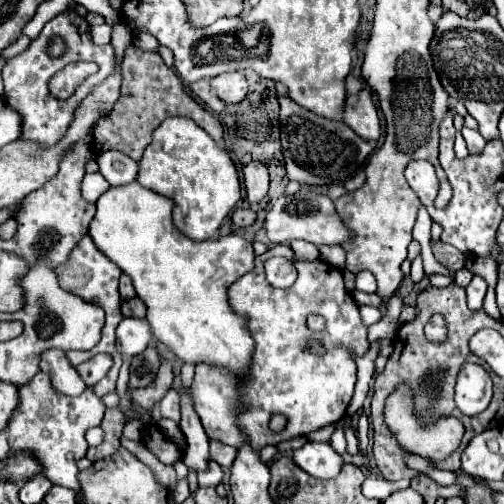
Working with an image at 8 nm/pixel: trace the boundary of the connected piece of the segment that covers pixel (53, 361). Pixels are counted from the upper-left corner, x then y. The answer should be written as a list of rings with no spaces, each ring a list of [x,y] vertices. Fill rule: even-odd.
[[[46,351],[40,361],[40,369],[46,371],[52,379],[52,387],[66,395],[80,395],[86,389],[86,383],[78,375],[78,371],[68,363],[64,351]]]

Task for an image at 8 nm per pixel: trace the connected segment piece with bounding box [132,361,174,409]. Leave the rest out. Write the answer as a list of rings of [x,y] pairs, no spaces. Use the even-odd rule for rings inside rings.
[[[162,361],[160,371],[158,371],[158,379],[150,387],[146,387],[146,389],[134,389],[132,391],[134,401],[140,407],[150,407],[152,409],[152,405],[156,401],[160,401],[166,395],[166,391],[172,387],[172,379],[174,379],[174,373],[172,373],[170,363],[168,361]]]

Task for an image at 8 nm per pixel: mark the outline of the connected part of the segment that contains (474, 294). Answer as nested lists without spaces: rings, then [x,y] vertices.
[[[474,275],[470,285],[466,287],[466,293],[468,293],[468,307],[474,311],[480,309],[484,295],[486,295],[486,281],[480,275]]]

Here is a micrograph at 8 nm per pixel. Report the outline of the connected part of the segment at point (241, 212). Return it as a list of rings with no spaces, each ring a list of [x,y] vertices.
[[[234,209],[232,213],[232,223],[238,227],[248,227],[256,219],[256,213],[252,209]]]

